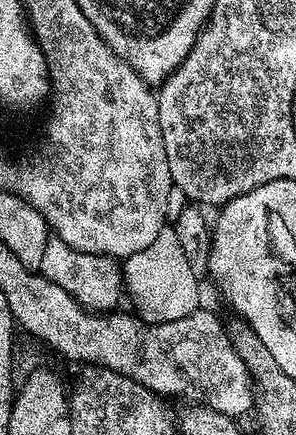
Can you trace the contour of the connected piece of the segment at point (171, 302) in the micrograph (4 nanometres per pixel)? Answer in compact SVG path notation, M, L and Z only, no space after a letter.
M172 227L162 229L144 251L136 251L136 255L125 258L123 265L126 266L121 266L120 272L125 292L140 308L154 316L151 318L175 321L192 315L203 304L199 274L192 271L188 255L184 255L184 247L180 247L180 239Z

